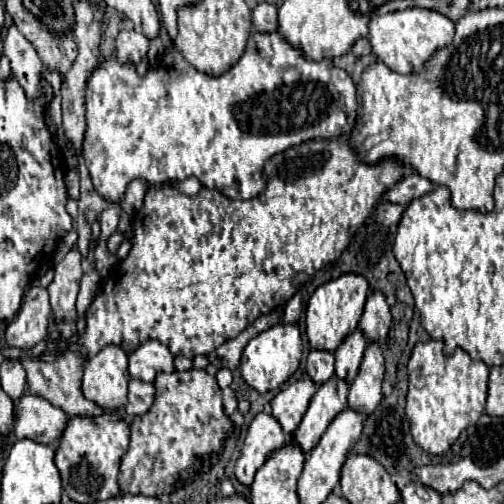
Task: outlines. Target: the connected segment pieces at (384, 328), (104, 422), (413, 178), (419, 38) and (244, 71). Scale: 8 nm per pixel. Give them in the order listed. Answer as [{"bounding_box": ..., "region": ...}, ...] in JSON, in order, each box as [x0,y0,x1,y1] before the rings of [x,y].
[{"bounding_box":[359,291,391,343],"region":[[[371,291],[367,297],[367,303],[365,303],[363,317],[359,321],[359,329],[363,331],[367,341],[381,343],[381,341],[385,341],[389,327],[391,327],[391,313],[389,313],[389,305],[387,305],[385,297],[383,297],[383,293]]]},{"bounding_box":[55,413,129,503],"region":[[[103,413],[99,417],[69,419],[65,433],[55,451],[55,465],[61,473],[63,489],[69,499],[77,503],[93,503],[119,495],[119,465],[129,447],[129,423],[117,413]]]},{"bounding_box":[383,173,435,205],"region":[[[409,173],[405,175],[393,189],[389,189],[383,199],[391,201],[391,203],[401,203],[401,205],[409,205],[409,201],[423,197],[425,193],[431,193],[435,189],[435,185],[421,177],[419,173]]]},{"bounding_box":[369,9,455,73],"region":[[[405,9],[405,11],[393,11],[387,15],[379,15],[373,17],[369,23],[369,41],[373,47],[373,53],[393,71],[397,73],[423,73],[425,71],[425,63],[429,61],[429,57],[437,51],[443,49],[445,45],[451,45],[453,41],[453,33],[455,33],[455,25],[451,19],[447,19],[445,15],[437,13],[437,11],[429,11],[429,9]]]},{"bounding_box":[83,31,359,201],"region":[[[253,31],[249,35],[249,43],[245,53],[241,55],[241,59],[221,77],[209,77],[205,73],[199,73],[193,65],[189,65],[183,55],[173,49],[165,55],[165,59],[157,65],[157,69],[149,69],[145,77],[139,77],[135,71],[135,65],[121,65],[115,57],[103,61],[91,75],[91,79],[87,82],[85,107],[86,107],[86,124],[85,139],[83,139],[83,151],[85,151],[85,161],[93,179],[93,185],[97,189],[99,195],[103,195],[109,201],[121,201],[125,195],[125,187],[129,185],[129,181],[133,179],[145,179],[149,181],[149,185],[163,185],[163,183],[177,183],[183,181],[187,177],[197,177],[199,183],[207,189],[217,189],[219,193],[223,193],[229,199],[251,199],[257,197],[259,193],[263,193],[265,189],[265,181],[261,177],[263,165],[269,157],[273,157],[275,153],[281,153],[289,147],[295,147],[307,139],[329,139],[335,137],[339,133],[353,133],[353,125],[357,125],[357,109],[359,109],[359,101],[357,101],[357,93],[355,93],[355,83],[351,79],[351,75],[333,65],[333,61],[325,59],[325,61],[305,61],[305,57],[301,57],[301,53],[297,53],[297,49],[293,49],[293,45],[289,45],[289,41],[281,41],[281,35],[275,33],[257,33]]]}]

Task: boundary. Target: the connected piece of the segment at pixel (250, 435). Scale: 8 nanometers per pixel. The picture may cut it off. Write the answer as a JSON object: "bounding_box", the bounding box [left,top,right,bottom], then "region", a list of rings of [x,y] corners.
{"bounding_box":[235,413,285,485],"region":[[[257,413],[249,425],[243,451],[235,463],[235,475],[243,485],[251,485],[257,469],[267,461],[267,457],[283,447],[285,433],[279,421],[271,413]]]}

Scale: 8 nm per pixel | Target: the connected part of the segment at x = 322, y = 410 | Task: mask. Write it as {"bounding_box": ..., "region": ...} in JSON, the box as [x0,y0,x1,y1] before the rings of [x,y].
{"bounding_box":[295,375,349,453],"region":[[[335,375],[319,385],[301,425],[295,431],[295,439],[305,453],[317,445],[329,423],[337,417],[341,409],[347,407],[347,391],[349,385]]]}

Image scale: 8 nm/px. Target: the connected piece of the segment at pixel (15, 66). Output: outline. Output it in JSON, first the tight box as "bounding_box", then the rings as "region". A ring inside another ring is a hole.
{"bounding_box":[3,25,43,101],"region":[[[15,25],[9,27],[5,33],[3,55],[11,61],[13,75],[17,79],[17,83],[23,87],[29,101],[43,97],[43,93],[41,93],[41,73],[43,73],[41,59],[39,59],[37,51],[33,49],[31,41],[23,33],[19,33],[19,29]]]}

